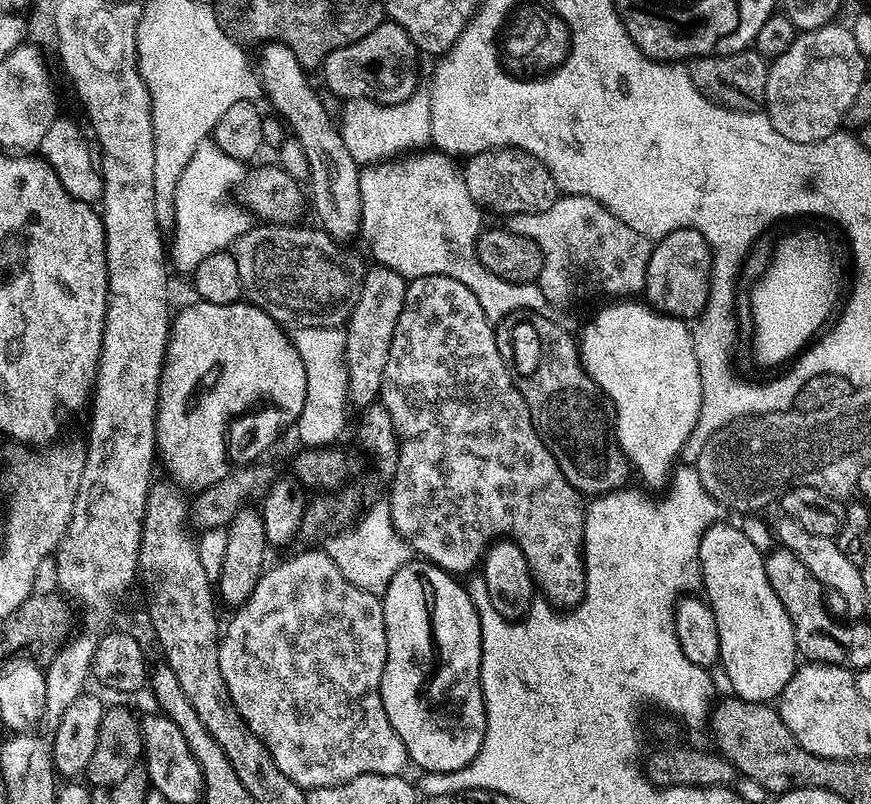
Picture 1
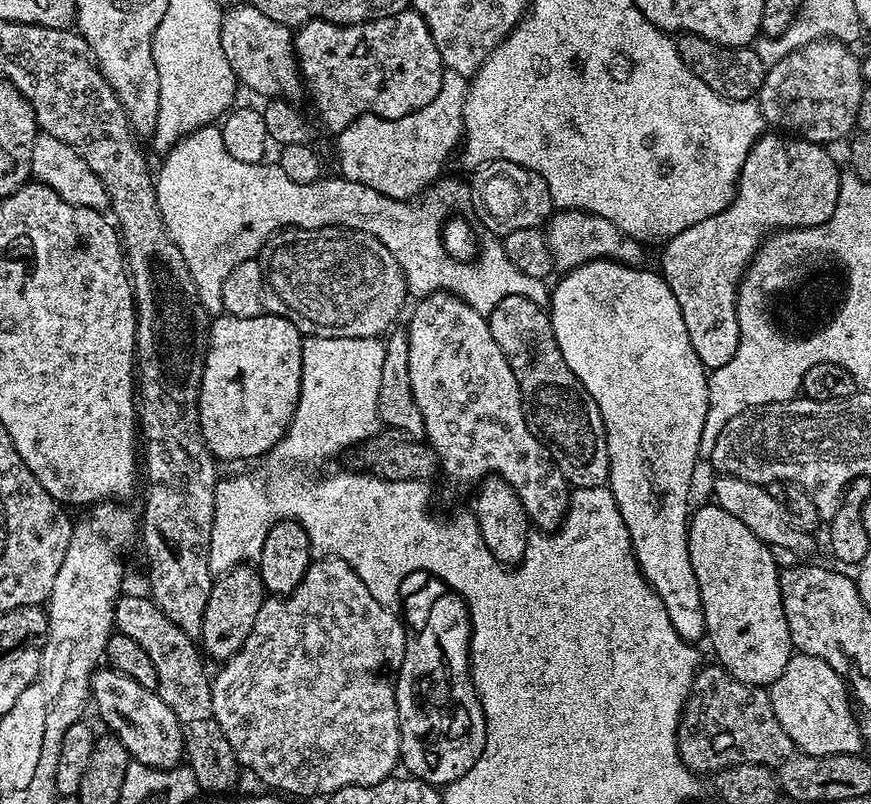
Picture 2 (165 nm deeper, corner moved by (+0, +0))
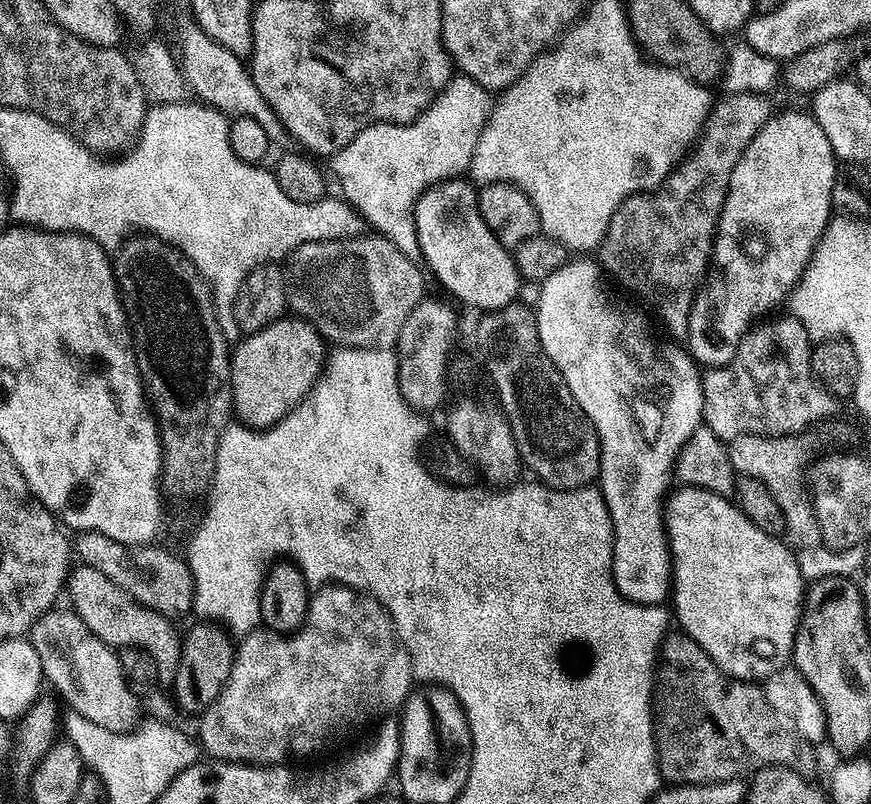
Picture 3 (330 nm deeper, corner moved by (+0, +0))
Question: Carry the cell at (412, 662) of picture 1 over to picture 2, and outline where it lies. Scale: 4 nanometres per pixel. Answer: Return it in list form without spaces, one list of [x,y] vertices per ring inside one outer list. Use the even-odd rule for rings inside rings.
[[[426,572],[410,574],[402,582],[400,587],[402,597],[402,623],[406,629],[404,638],[404,657],[400,663],[400,671],[396,674],[396,709],[398,710],[398,722],[400,723],[400,759],[403,767],[408,767],[413,777],[433,786],[447,786],[453,784],[462,774],[466,774],[475,768],[484,754],[484,739],[486,738],[486,722],[484,711],[480,705],[480,699],[476,696],[476,687],[472,685],[472,669],[470,667],[470,645],[472,643],[472,622],[468,618],[468,605],[457,592],[445,586],[441,580],[428,575]]]

